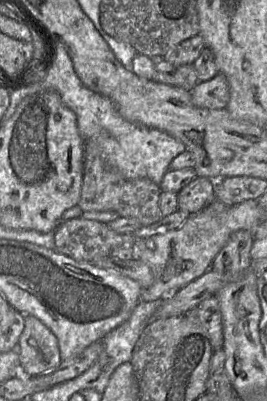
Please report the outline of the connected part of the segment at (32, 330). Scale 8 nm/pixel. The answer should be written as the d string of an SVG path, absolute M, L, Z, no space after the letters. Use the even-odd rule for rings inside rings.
M25 315L24 329L17 345L21 373L36 376L58 368L62 362L56 336L38 318Z

